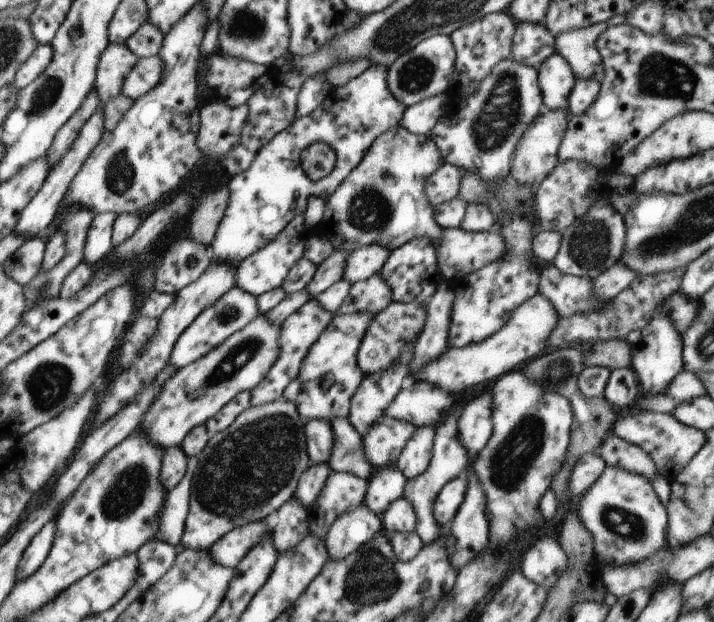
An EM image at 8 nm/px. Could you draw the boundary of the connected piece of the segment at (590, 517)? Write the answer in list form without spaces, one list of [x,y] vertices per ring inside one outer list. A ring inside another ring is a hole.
[[[606,467],[598,480],[585,492],[584,497],[578,503],[576,514],[582,518],[582,524],[592,532],[594,550],[596,550],[596,564],[602,558],[606,558],[604,563],[623,567],[634,565],[646,560],[648,556],[656,554],[660,548],[666,544],[666,526],[668,526],[666,508],[658,500],[652,483],[644,480],[643,476],[618,467]]]

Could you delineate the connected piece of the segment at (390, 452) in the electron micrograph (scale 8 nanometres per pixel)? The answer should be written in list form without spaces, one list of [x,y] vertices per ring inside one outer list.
[[[382,415],[370,428],[369,431],[362,435],[365,455],[369,463],[375,470],[396,464],[398,457],[404,450],[405,444],[416,434],[417,427],[411,422],[395,419],[390,415]]]

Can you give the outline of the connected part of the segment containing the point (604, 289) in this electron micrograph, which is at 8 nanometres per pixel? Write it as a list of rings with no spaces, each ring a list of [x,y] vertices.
[[[618,262],[593,280],[593,297],[606,302],[627,289],[637,277],[637,272],[626,263]]]

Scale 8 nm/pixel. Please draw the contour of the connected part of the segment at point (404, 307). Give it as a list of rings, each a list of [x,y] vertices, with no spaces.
[[[392,300],[384,310],[377,312],[357,352],[357,361],[364,376],[390,369],[399,360],[409,341],[414,341],[421,335],[425,320],[426,311],[418,303],[399,303]]]

